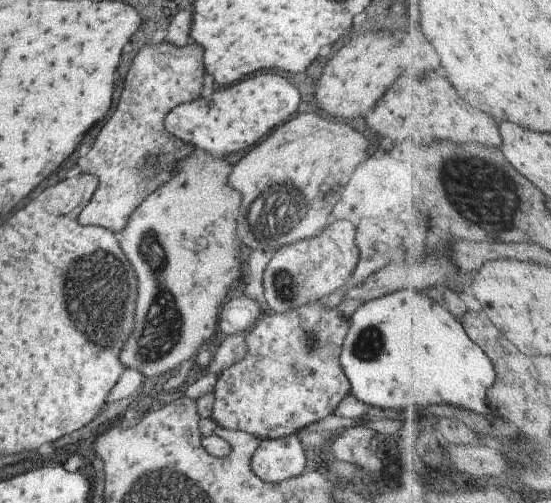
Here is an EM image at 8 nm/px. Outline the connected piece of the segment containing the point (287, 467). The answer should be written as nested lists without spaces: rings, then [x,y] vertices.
[[[295,435],[257,441],[250,469],[262,483],[280,483],[301,474],[306,458]]]

